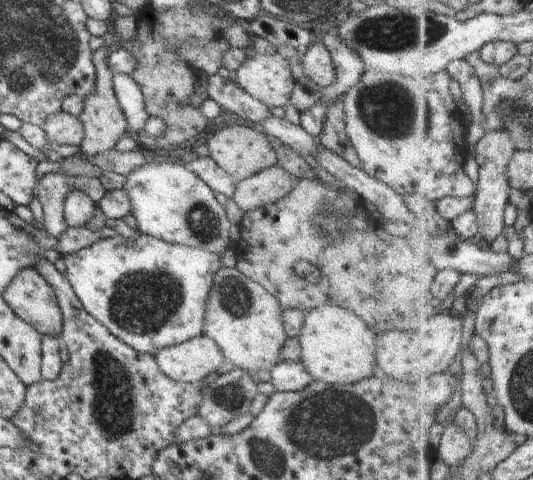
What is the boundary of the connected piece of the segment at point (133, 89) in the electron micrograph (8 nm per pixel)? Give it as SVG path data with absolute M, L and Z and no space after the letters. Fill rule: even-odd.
M114 73L112 74L112 89L126 117L129 133L143 132L149 114L145 111L143 95L138 84L124 73Z

